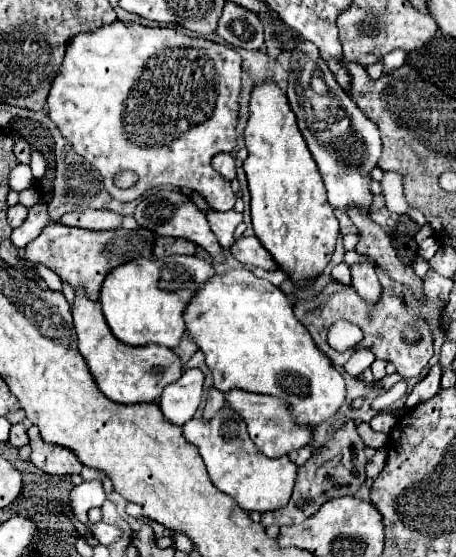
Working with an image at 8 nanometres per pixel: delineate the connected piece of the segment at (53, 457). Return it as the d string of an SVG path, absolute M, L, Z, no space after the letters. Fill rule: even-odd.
M31 426L27 430L29 446L31 446L31 462L41 468L47 474L79 474L83 464L77 460L77 456L61 446L47 444L41 440L37 426Z

